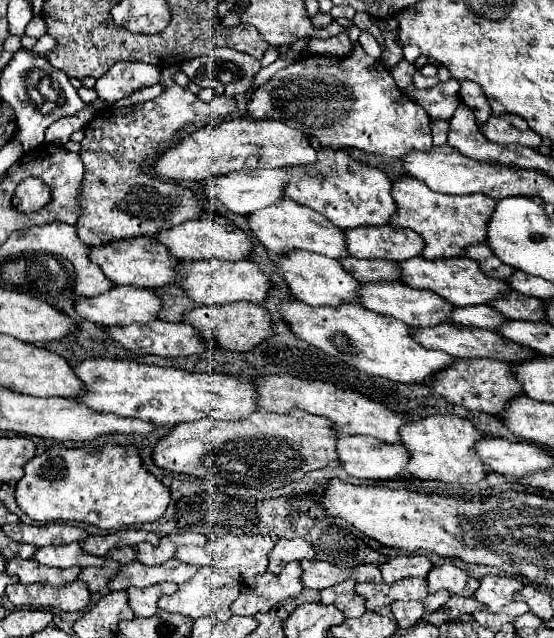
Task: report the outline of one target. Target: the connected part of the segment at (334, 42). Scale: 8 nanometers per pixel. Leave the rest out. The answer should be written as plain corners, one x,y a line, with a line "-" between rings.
340,19
338,23
344,27
344,33
340,33
336,37
330,37
330,39
312,39
308,43
310,53
328,55
328,57
346,57
348,55
348,51
352,49
352,41
348,37
352,21
350,19

